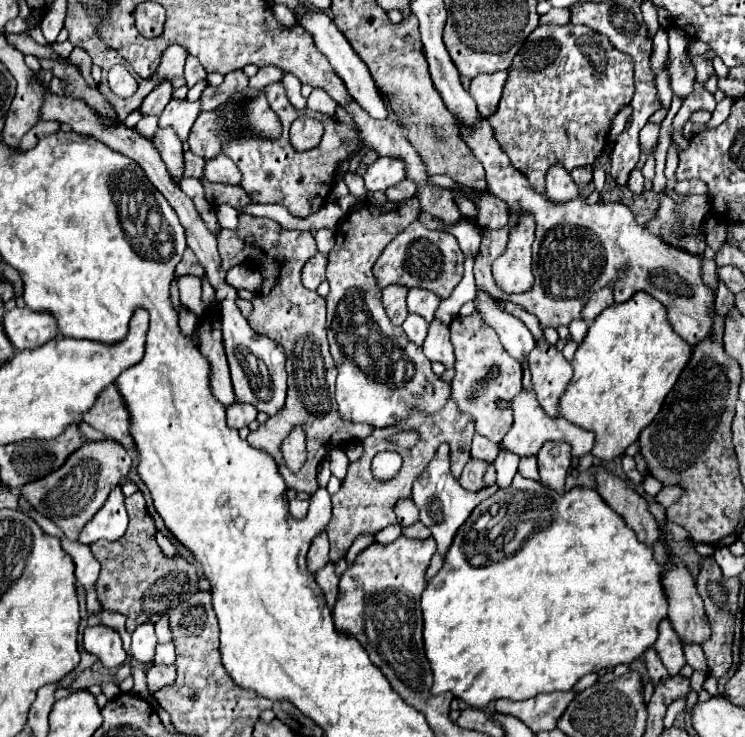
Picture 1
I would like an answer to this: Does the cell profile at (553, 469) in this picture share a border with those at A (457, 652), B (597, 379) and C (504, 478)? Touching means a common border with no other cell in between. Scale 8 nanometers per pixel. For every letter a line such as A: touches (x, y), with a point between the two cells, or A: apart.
A: touches (552, 489)
B: apart
C: apart

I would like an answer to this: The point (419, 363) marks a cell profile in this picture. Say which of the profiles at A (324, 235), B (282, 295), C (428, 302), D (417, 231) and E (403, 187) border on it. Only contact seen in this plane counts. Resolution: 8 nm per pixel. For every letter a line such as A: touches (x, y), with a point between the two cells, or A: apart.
A: touches (334, 243)
B: touches (334, 392)
C: apart
D: touches (381, 254)
E: touches (402, 200)

